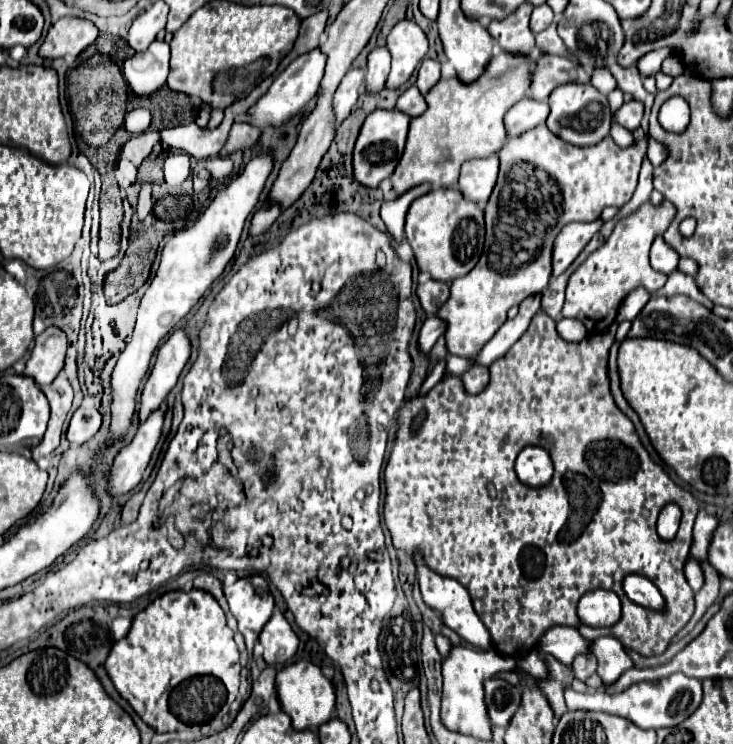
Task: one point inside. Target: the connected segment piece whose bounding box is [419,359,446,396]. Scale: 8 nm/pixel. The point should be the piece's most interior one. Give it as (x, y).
(438, 370)

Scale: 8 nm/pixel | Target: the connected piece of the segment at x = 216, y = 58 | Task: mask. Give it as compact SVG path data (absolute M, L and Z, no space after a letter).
M210 1L192 13L192 17L174 33L170 43L172 59L168 87L172 91L182 91L186 95L200 97L204 103L210 103L210 120L216 120L216 116L224 116L224 107L236 99L232 93L214 89L216 75L230 69L248 67L262 57L270 61L262 77L272 75L282 57L294 47L298 29L300 19L296 13L280 5L244 6L232 1Z

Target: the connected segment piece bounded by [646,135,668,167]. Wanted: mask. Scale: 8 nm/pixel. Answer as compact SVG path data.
M648 135L648 159L650 159L650 163L654 165L654 167L658 167L662 161L664 161L664 157L668 157L668 151L658 143L658 141L654 141L654 139L650 139L650 135Z

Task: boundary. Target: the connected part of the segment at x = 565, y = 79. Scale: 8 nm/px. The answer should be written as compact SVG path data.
M542 55L532 73L532 99L546 101L556 87L566 83L590 83L590 75L568 57Z

